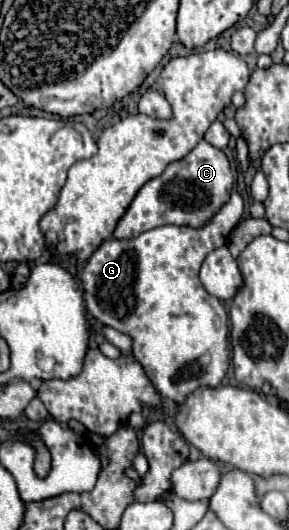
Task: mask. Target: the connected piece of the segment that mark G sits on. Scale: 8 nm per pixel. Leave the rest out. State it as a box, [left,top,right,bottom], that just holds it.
[80,191,243,403]

